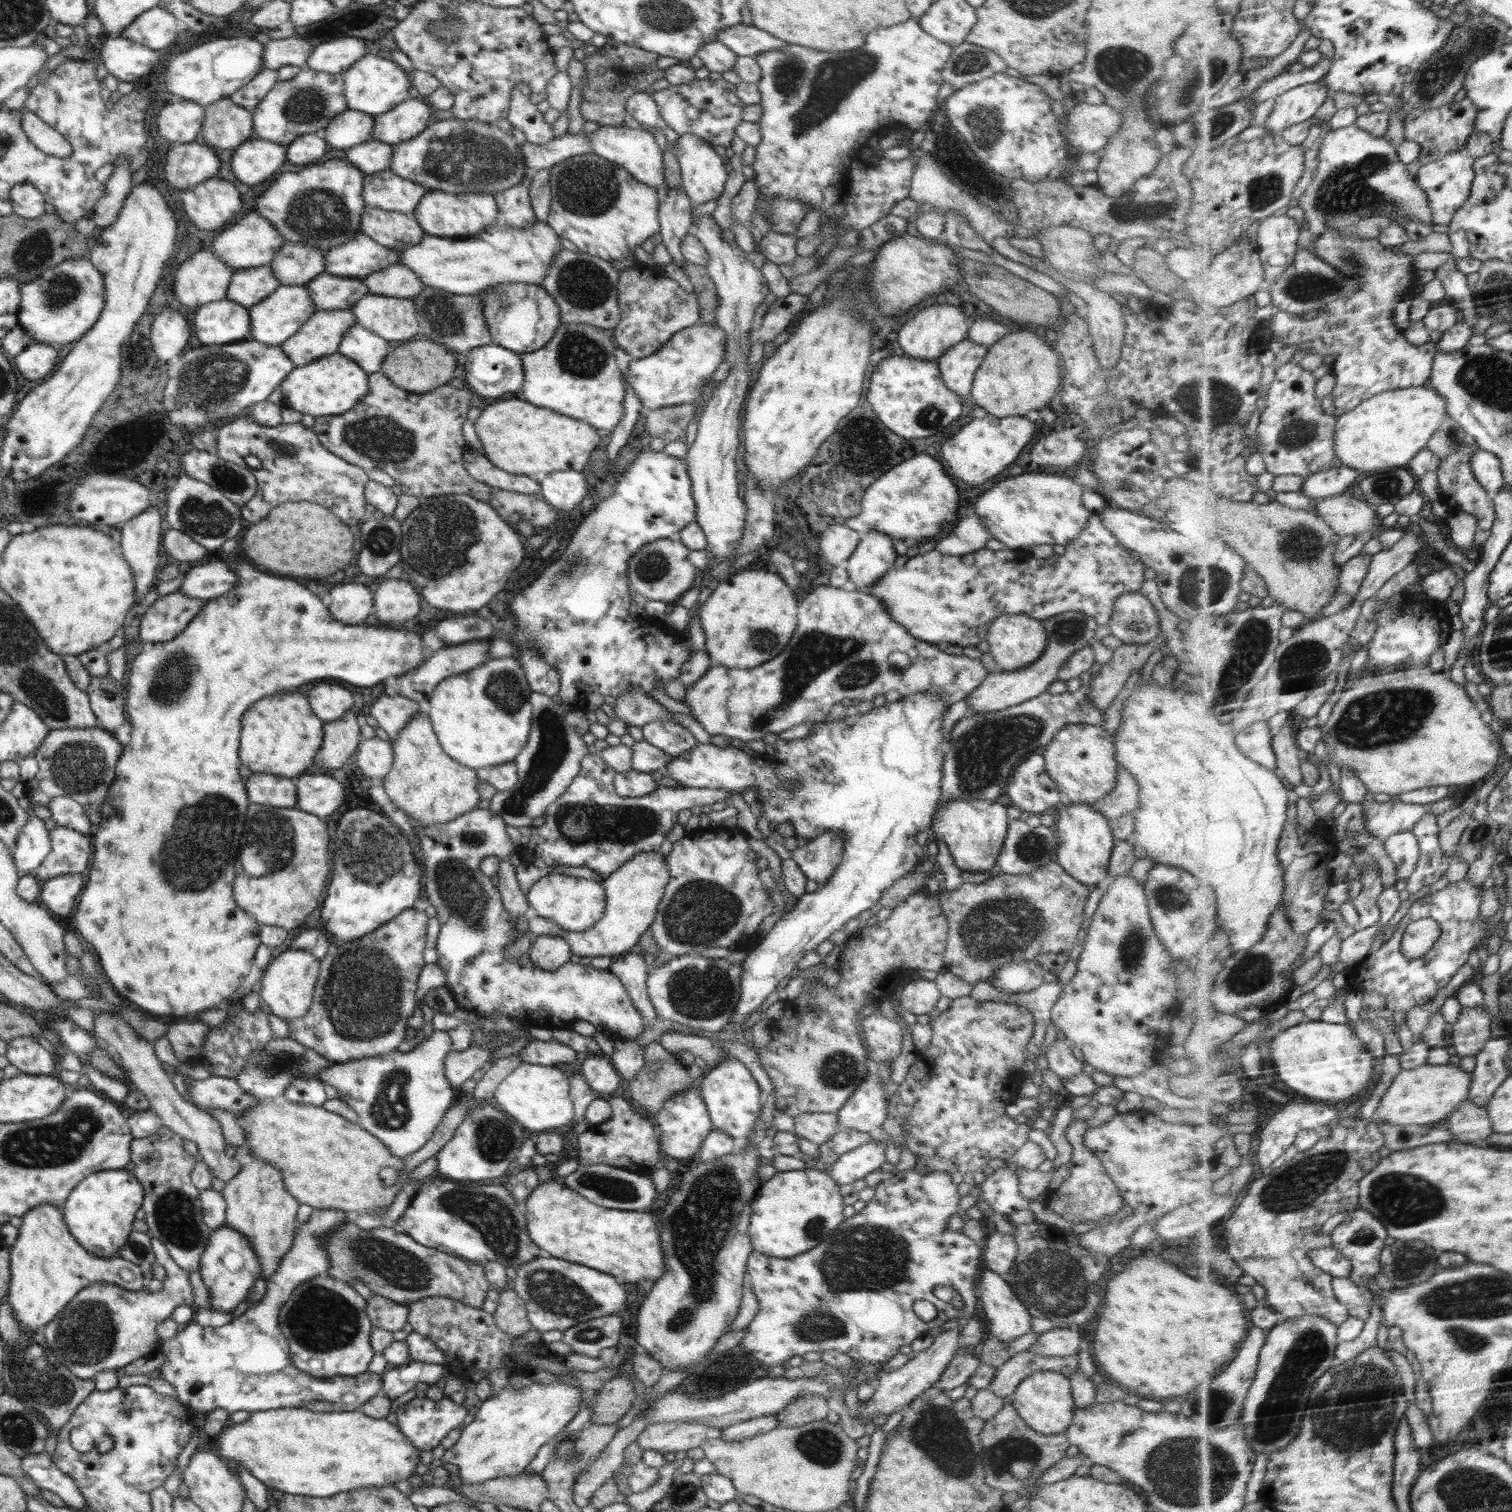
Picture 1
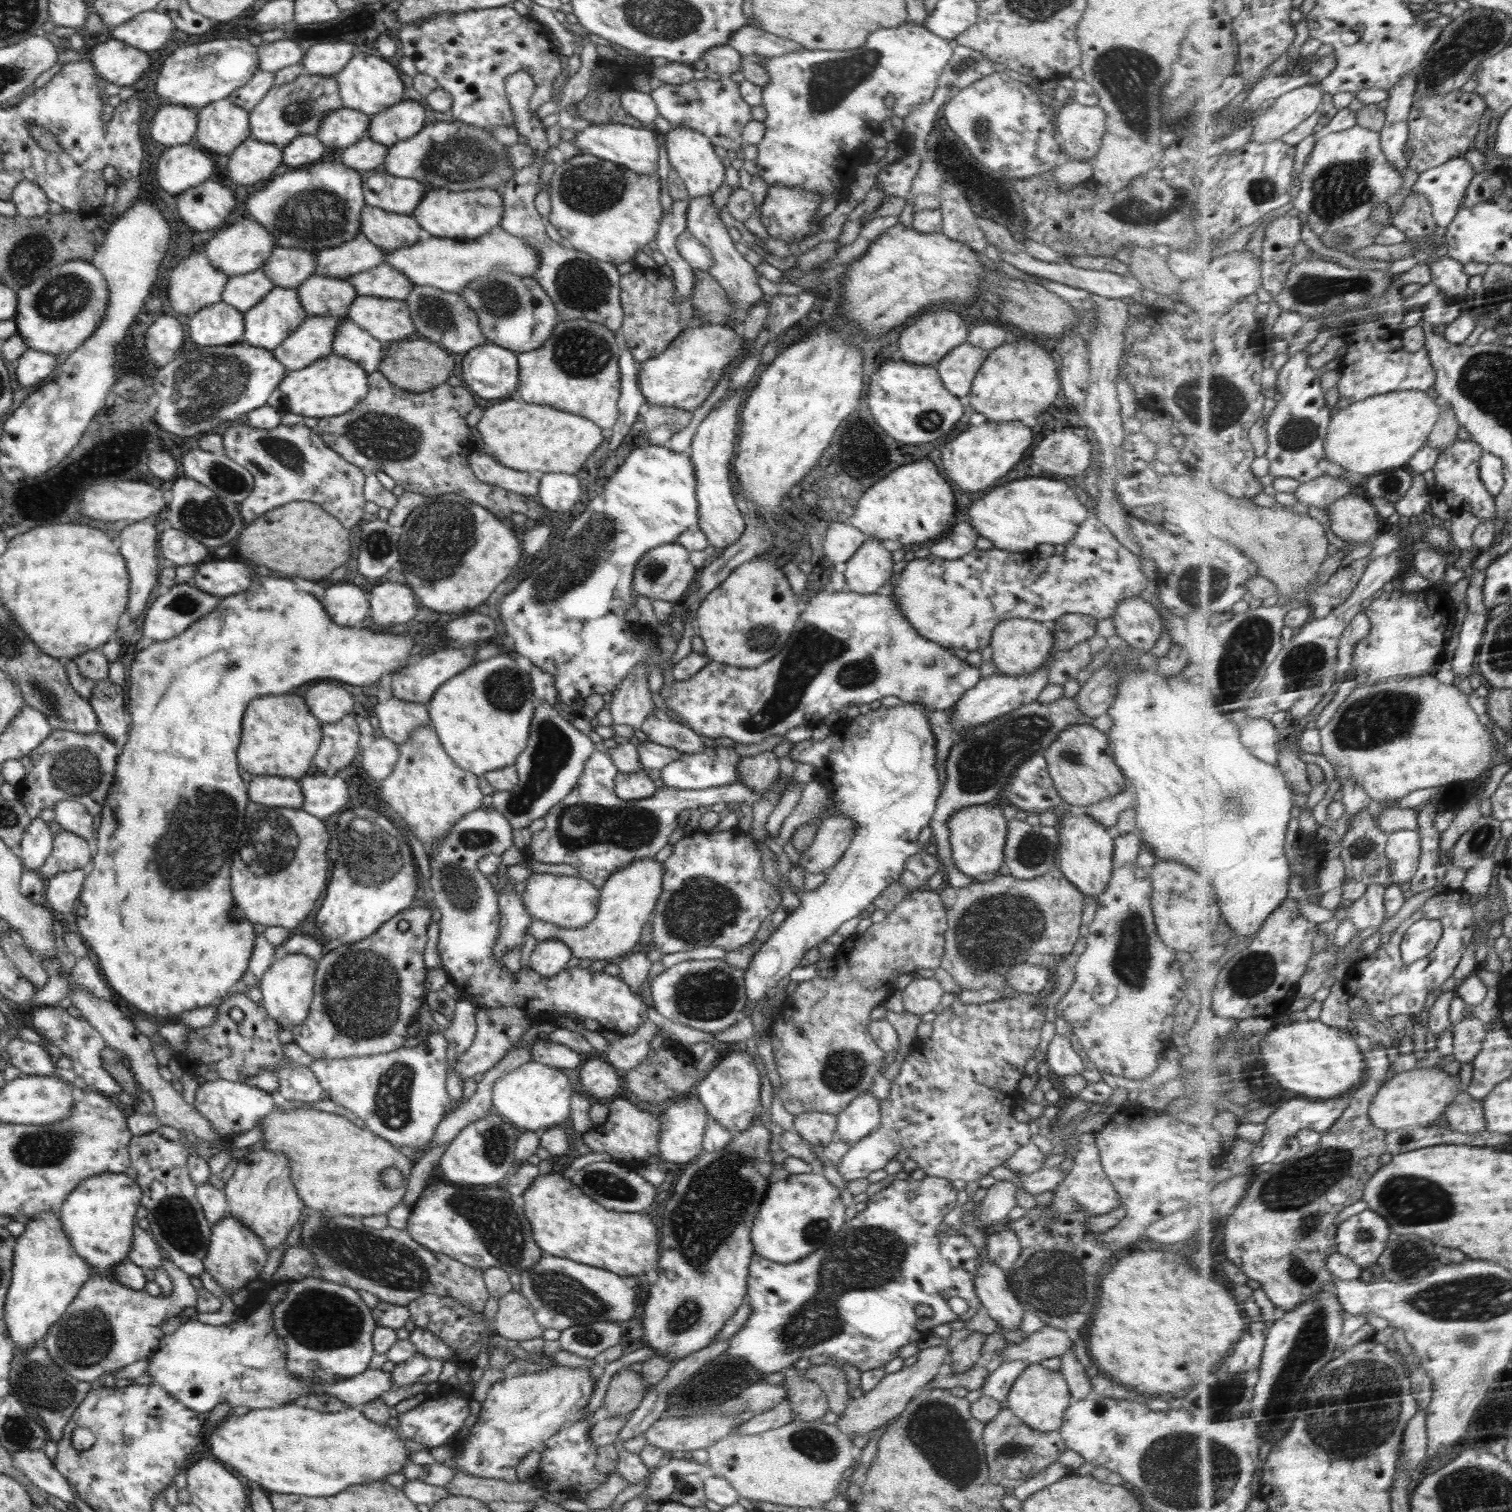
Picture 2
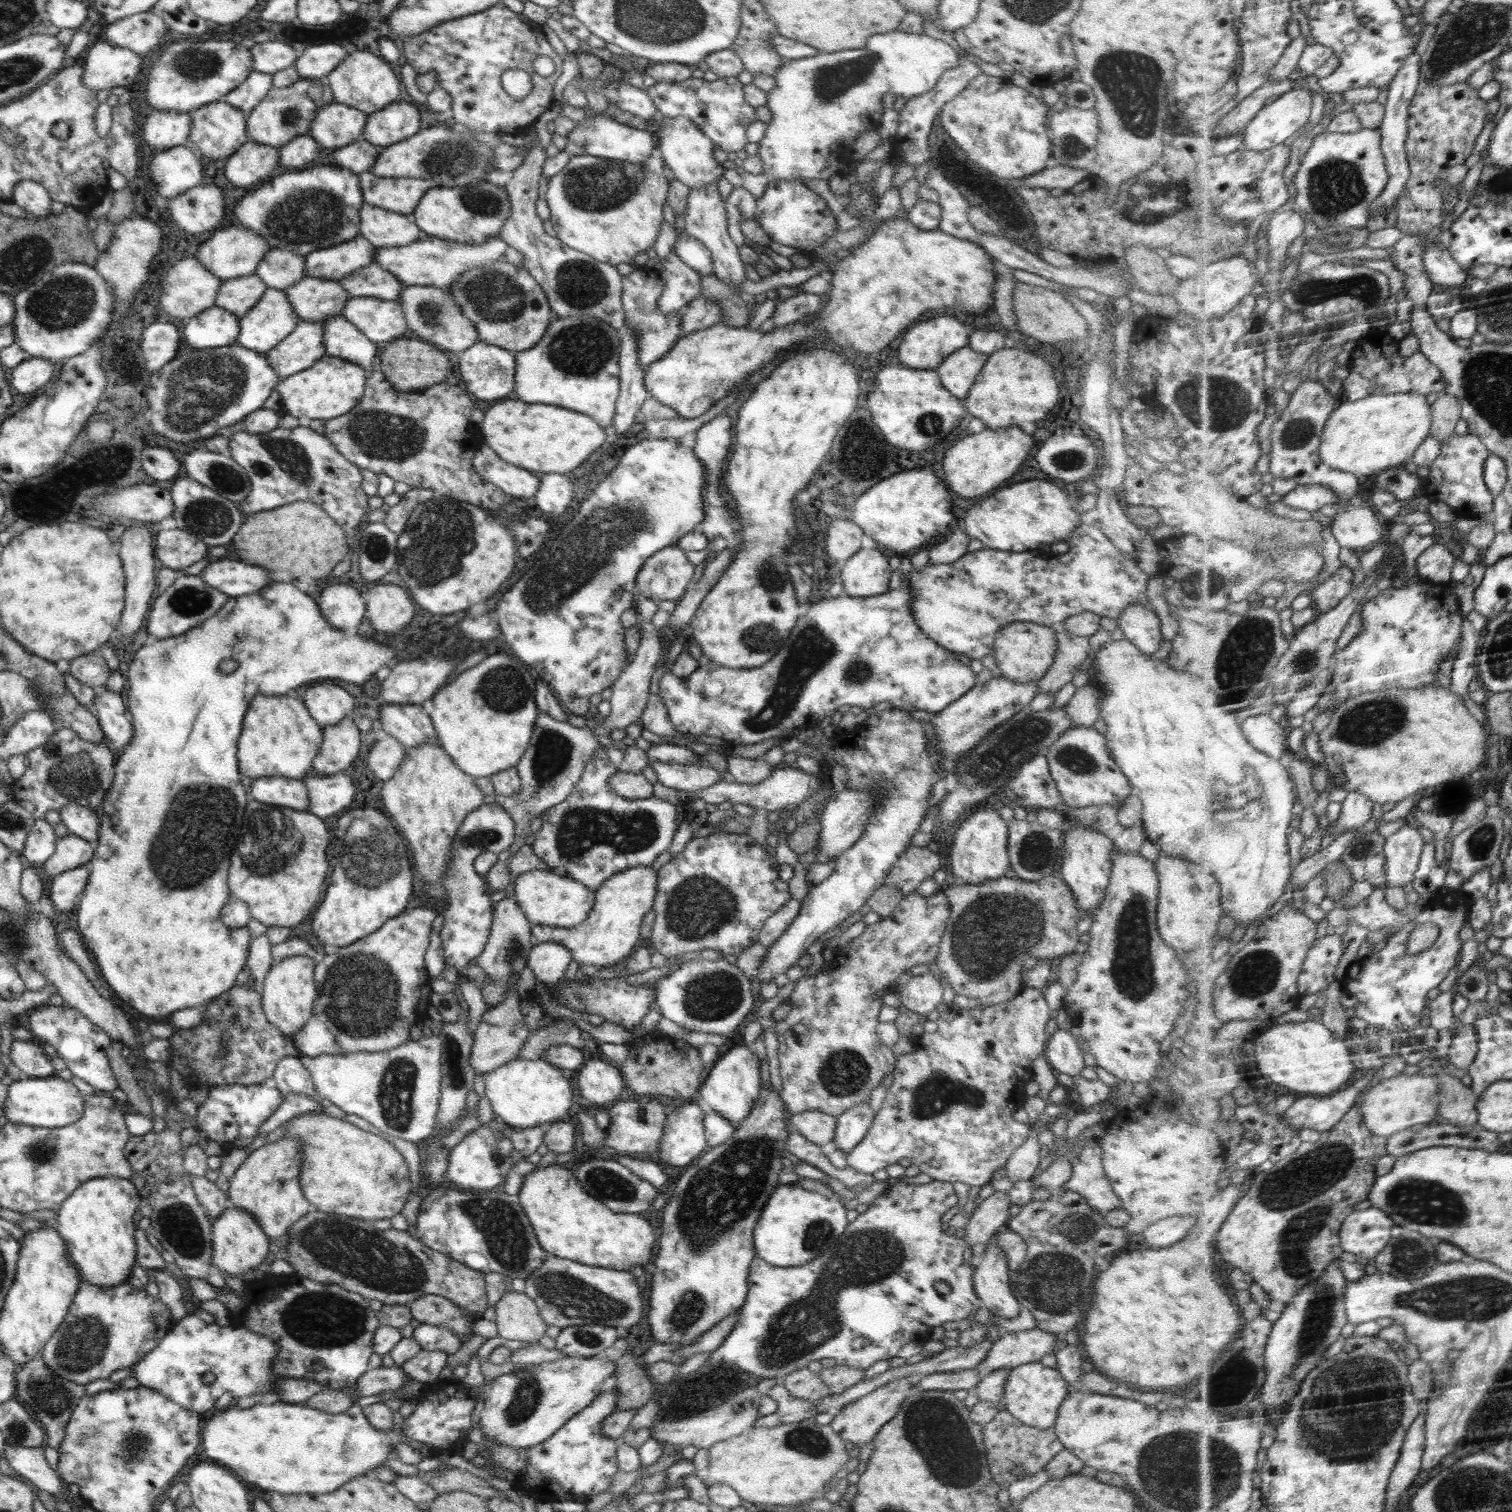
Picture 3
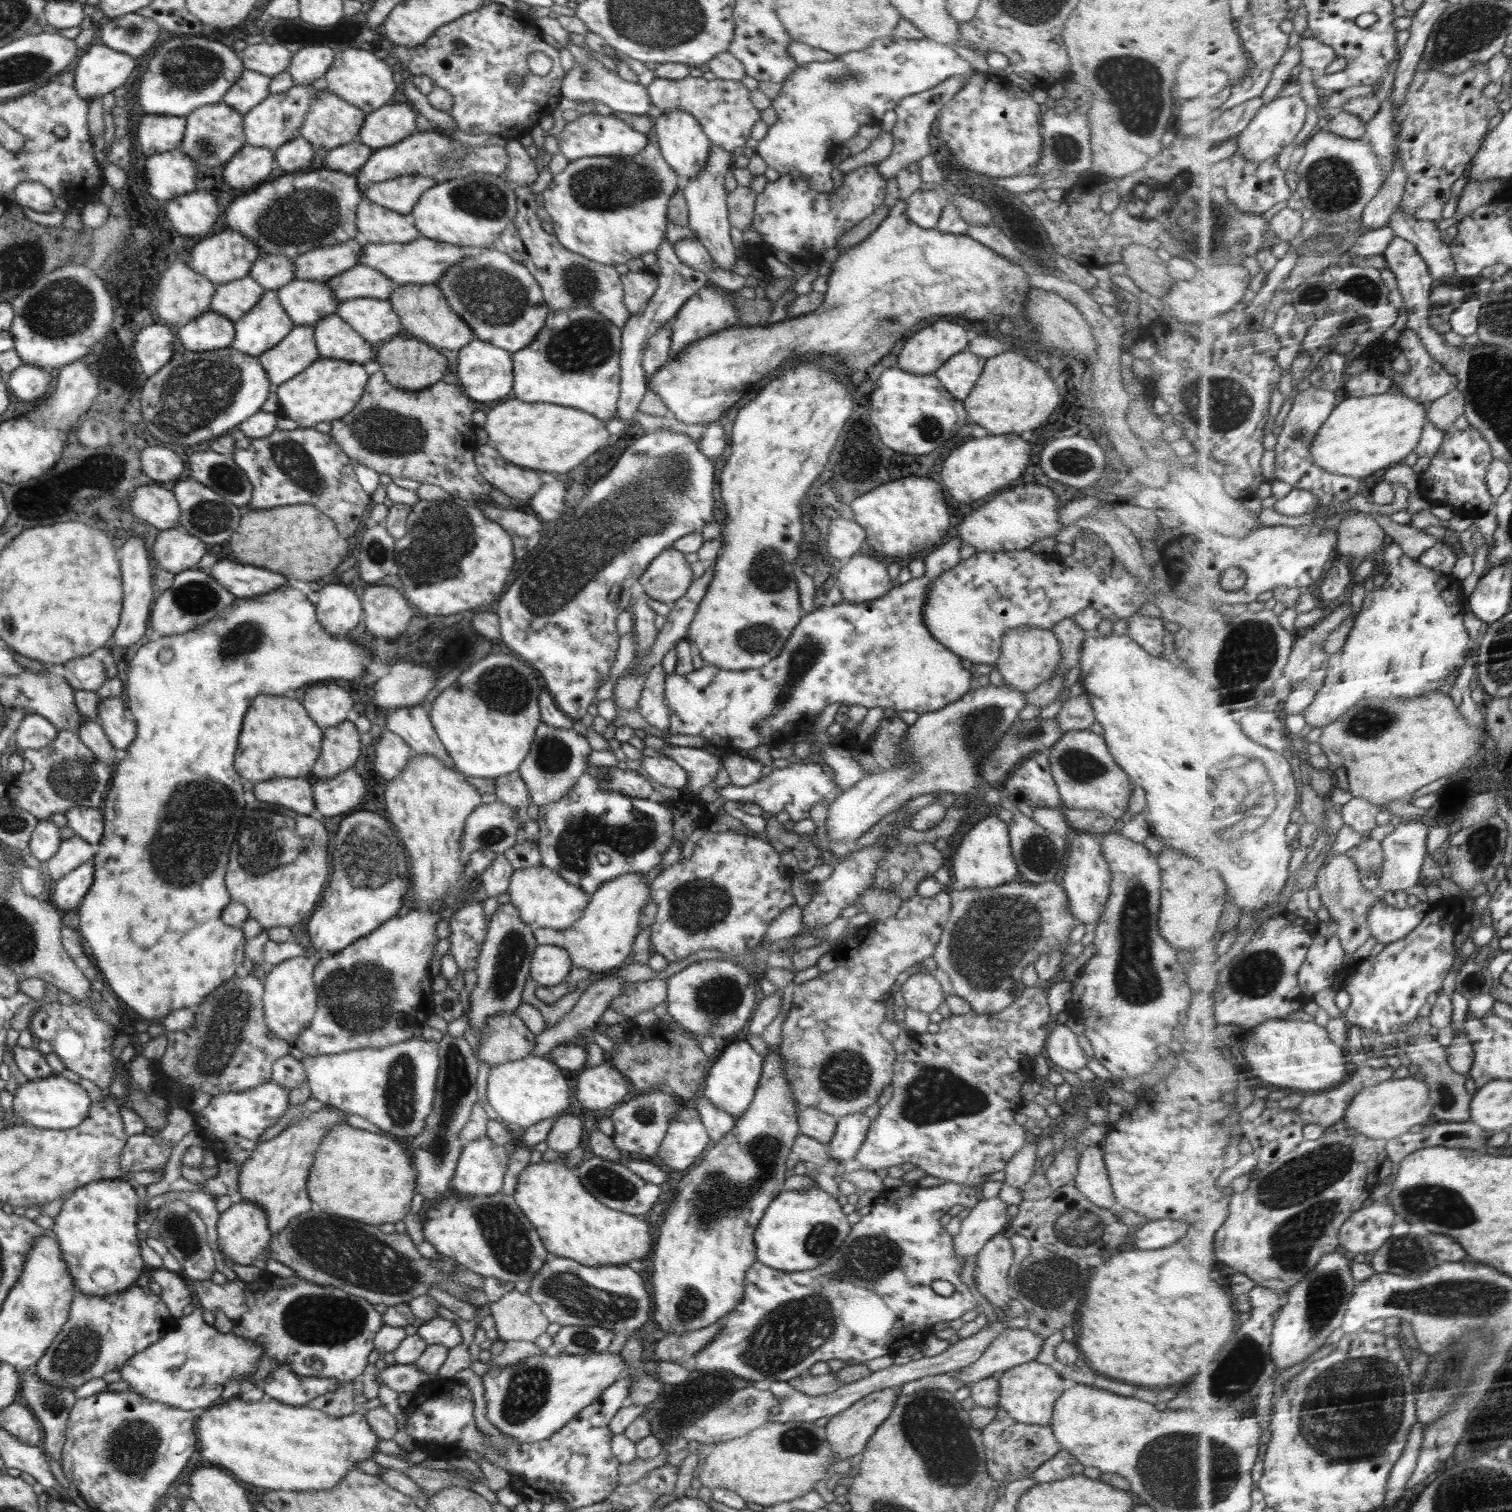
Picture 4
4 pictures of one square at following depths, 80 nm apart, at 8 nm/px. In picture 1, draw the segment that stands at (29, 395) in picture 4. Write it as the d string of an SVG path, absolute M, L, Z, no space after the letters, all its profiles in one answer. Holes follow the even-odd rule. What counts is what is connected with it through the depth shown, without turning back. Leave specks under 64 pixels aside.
M33 343L16 355L14 362L18 367L18 373L20 372L26 380L38 380L58 367L58 353L51 345Z

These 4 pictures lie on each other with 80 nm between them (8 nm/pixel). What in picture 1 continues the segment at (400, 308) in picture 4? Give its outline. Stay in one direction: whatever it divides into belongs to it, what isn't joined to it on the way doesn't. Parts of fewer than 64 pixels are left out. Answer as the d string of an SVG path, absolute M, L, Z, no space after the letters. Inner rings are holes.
M424 286L422 293L412 299L421 331L428 340L444 345L451 352L466 352L480 346L493 343L485 316L482 314L482 302L474 295L458 295Z

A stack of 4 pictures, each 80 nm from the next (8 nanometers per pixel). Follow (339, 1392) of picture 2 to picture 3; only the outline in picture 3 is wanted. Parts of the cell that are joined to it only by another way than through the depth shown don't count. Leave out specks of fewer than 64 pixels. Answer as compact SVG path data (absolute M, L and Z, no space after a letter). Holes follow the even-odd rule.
M188 1314L185 1318L182 1318L178 1322L174 1322L170 1330L165 1334L165 1337L155 1346L148 1354L145 1354L136 1364L132 1364L132 1375L130 1378L135 1378L139 1383L139 1387L157 1390L163 1397L169 1398L172 1402L178 1403L182 1408L191 1410L197 1413L203 1413L210 1410L214 1406L214 1403L222 1394L230 1392L233 1396L233 1403L238 1401L239 1398L244 1396L254 1396L254 1394L274 1394L274 1374L272 1374L272 1363L278 1356L279 1346L266 1335L251 1331L246 1327L243 1328L239 1323L232 1323L228 1326L220 1326L218 1323L206 1323L200 1320L196 1314ZM395 1365L392 1368L380 1367L368 1370L362 1374L361 1378L358 1378L354 1386L350 1387L353 1393L352 1399L357 1402L362 1396L376 1396L388 1390L397 1391L409 1381L412 1379L402 1371L402 1366Z

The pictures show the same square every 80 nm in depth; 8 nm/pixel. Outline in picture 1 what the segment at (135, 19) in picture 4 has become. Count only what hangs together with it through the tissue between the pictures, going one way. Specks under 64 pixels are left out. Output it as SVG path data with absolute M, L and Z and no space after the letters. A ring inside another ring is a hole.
M154 7L140 14L119 36L147 46L152 50L162 50L174 42L179 30L179 20L160 7Z

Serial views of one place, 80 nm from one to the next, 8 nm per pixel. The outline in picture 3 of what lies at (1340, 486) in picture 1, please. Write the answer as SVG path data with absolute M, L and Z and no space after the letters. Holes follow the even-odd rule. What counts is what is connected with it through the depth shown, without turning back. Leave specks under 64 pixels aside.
M1316 483L1296 487L1296 490L1282 497L1281 501L1292 508L1306 509L1313 513L1340 500L1334 489Z

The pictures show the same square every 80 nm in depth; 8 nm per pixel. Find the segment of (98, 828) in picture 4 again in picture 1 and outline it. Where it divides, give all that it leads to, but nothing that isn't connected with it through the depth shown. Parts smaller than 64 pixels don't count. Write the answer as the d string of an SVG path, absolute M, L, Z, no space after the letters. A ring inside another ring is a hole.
M60 796L52 798L48 804L48 810L52 813L52 819L59 826L64 826L91 837L94 827L86 815L85 809L72 798Z

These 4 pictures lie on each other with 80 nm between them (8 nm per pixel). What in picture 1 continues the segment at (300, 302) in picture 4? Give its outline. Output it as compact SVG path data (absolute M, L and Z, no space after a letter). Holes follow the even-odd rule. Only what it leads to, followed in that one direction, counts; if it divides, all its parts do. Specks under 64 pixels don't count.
M320 274L306 284L314 310L350 310L368 293L362 279Z

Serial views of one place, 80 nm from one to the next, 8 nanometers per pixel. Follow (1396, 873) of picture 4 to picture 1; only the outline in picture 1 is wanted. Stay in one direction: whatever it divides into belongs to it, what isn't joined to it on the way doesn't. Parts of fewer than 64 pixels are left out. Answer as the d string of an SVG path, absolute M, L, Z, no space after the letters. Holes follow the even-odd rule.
M1403 831L1386 841L1387 851L1398 865L1399 878L1408 880L1421 861L1421 843L1413 831Z

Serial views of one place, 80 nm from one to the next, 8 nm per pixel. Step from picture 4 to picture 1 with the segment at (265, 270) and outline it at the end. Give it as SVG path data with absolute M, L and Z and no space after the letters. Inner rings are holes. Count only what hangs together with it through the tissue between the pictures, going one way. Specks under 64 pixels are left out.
M285 242L269 264L282 286L302 286L323 274L325 253L306 243Z

